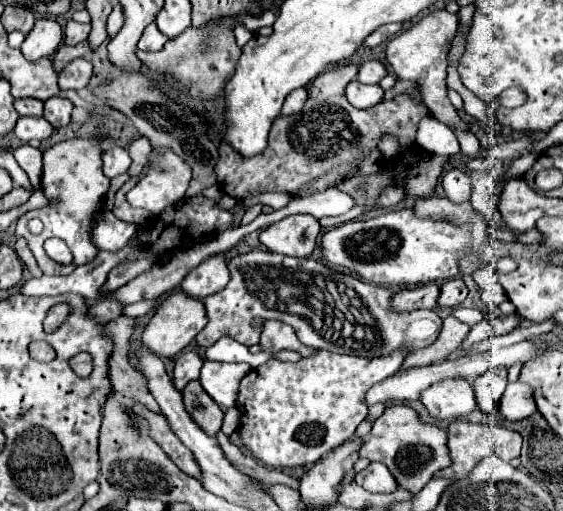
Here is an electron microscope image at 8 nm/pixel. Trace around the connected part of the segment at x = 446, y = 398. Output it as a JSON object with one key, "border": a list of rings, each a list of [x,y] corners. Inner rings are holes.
{"border":[[[447,379],[447,383],[435,383],[431,391],[423,391],[423,405],[433,419],[459,419],[477,409],[473,387],[463,379]]]}

